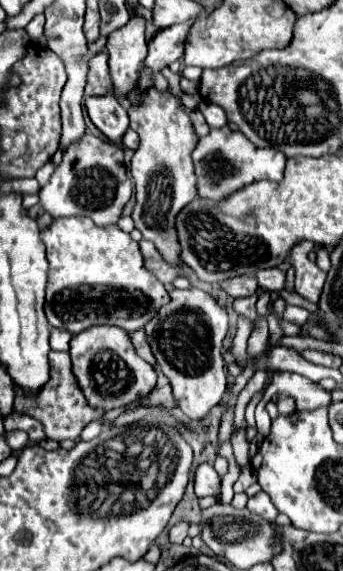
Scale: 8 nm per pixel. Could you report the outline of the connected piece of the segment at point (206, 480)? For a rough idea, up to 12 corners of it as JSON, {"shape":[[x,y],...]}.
{"shape":[[212,464],[194,474],[198,498],[220,496],[222,480]]}

